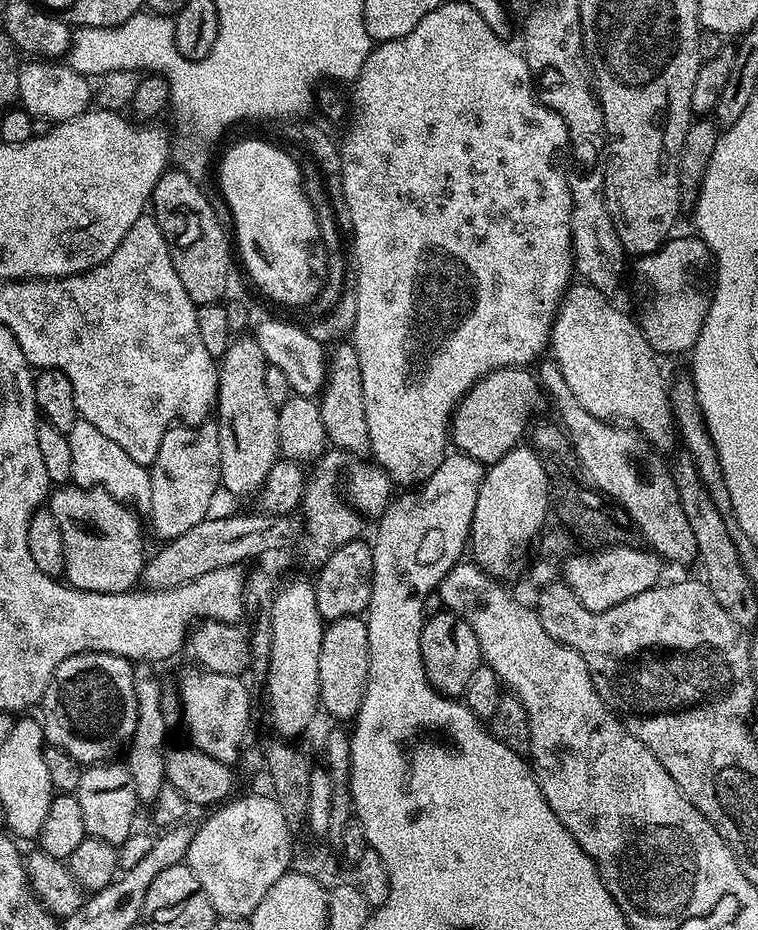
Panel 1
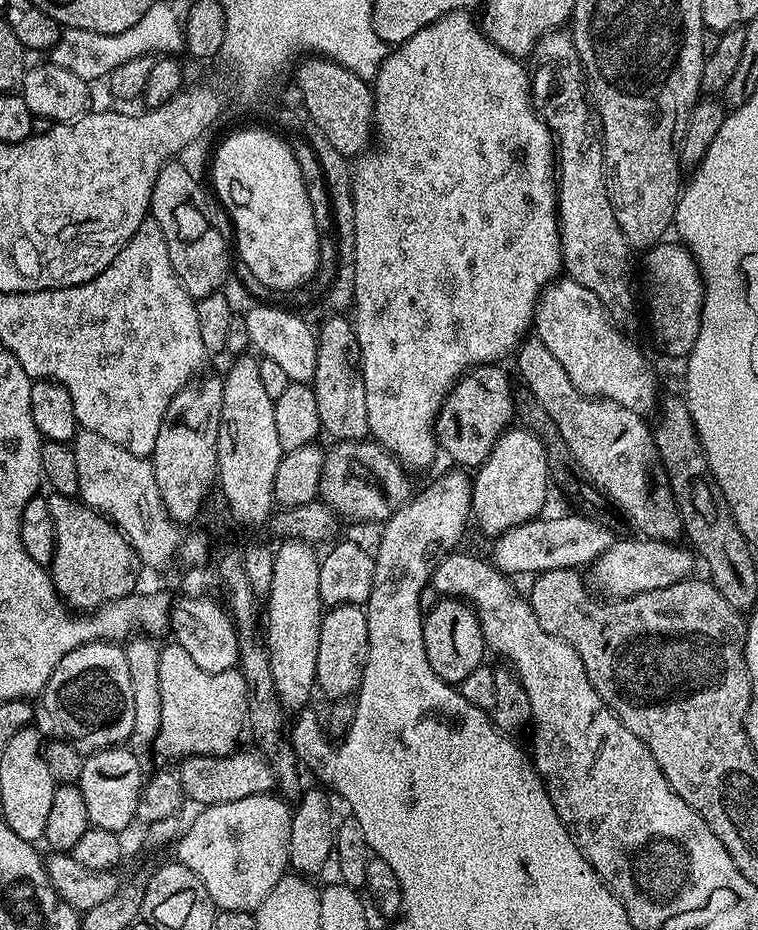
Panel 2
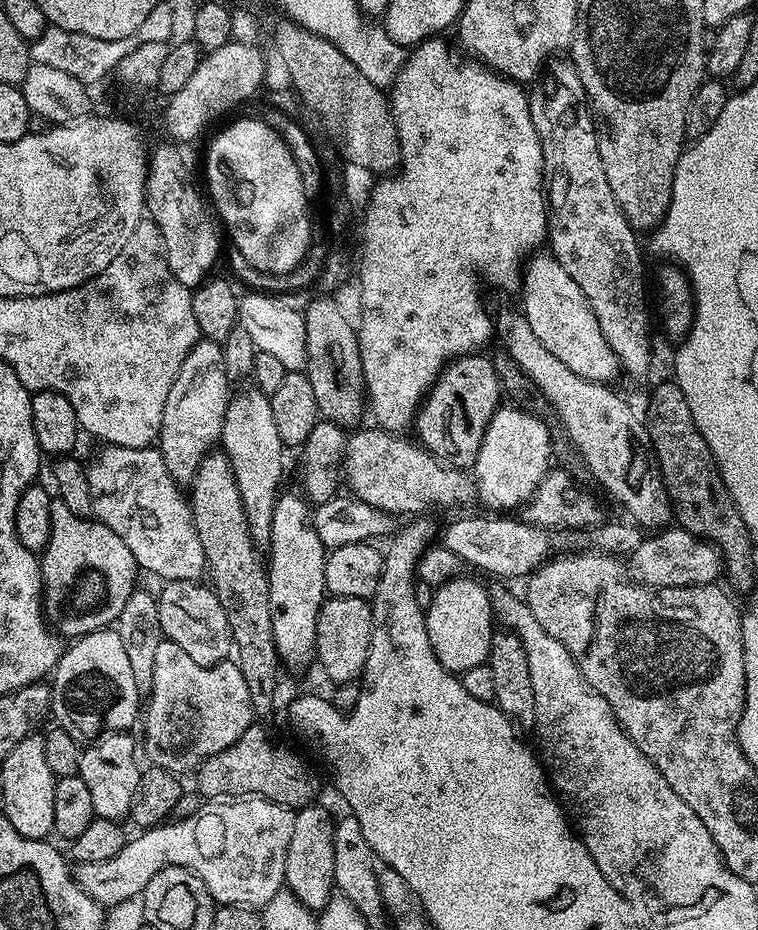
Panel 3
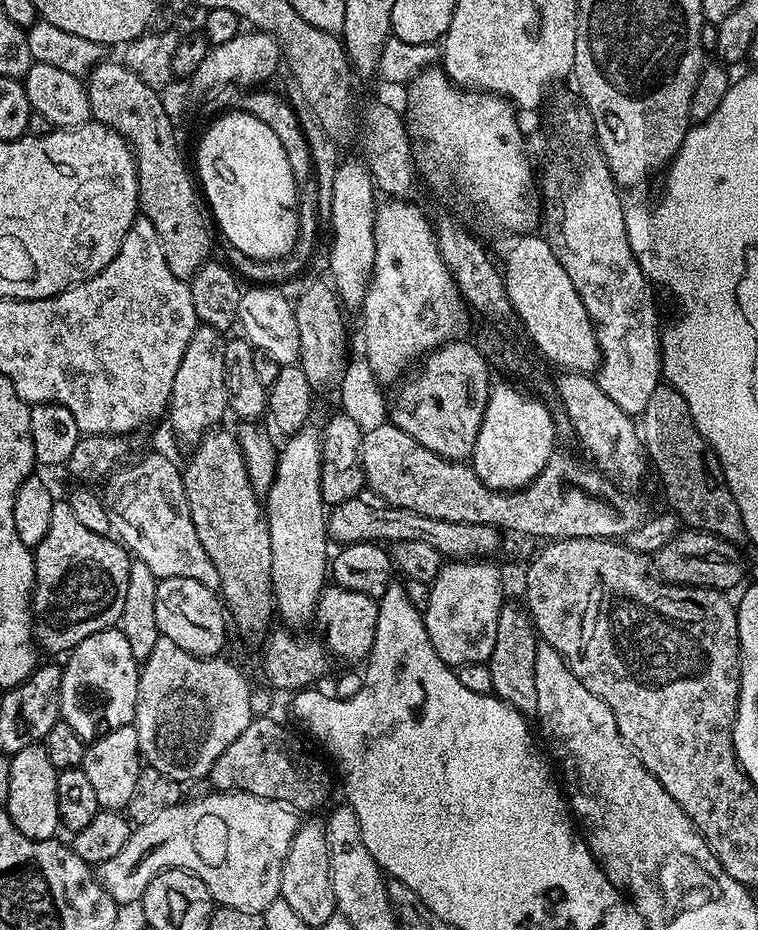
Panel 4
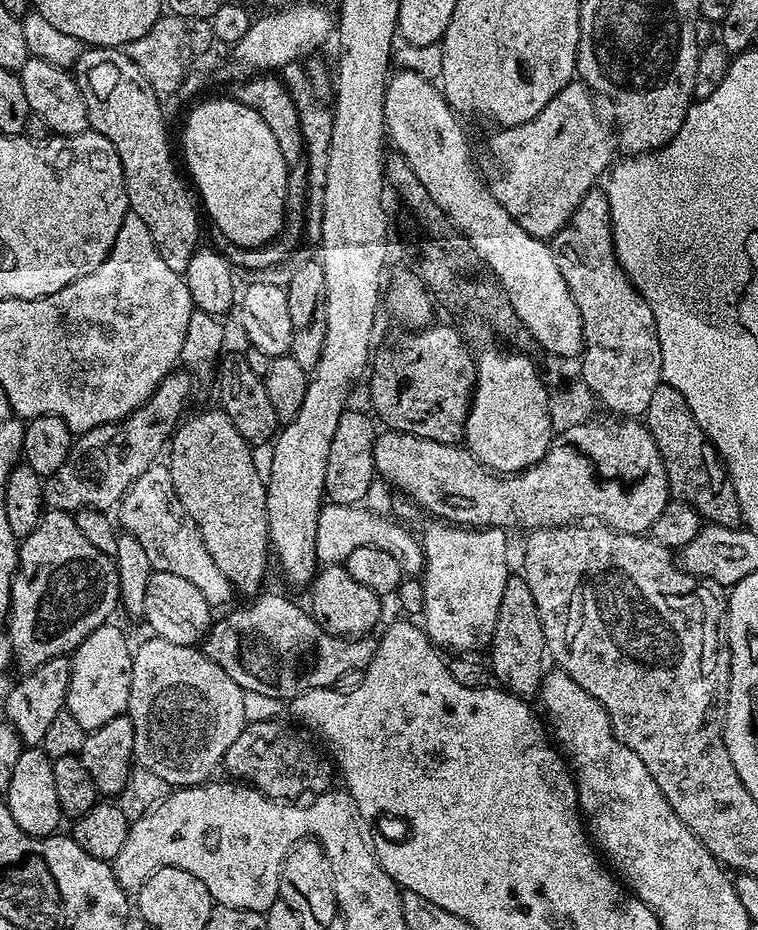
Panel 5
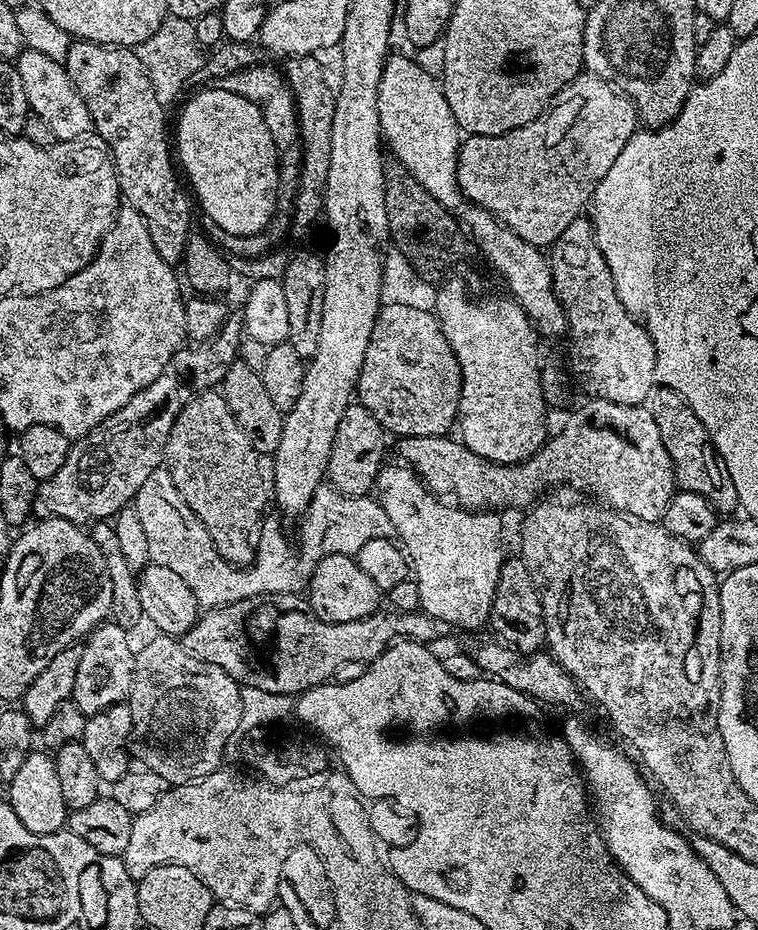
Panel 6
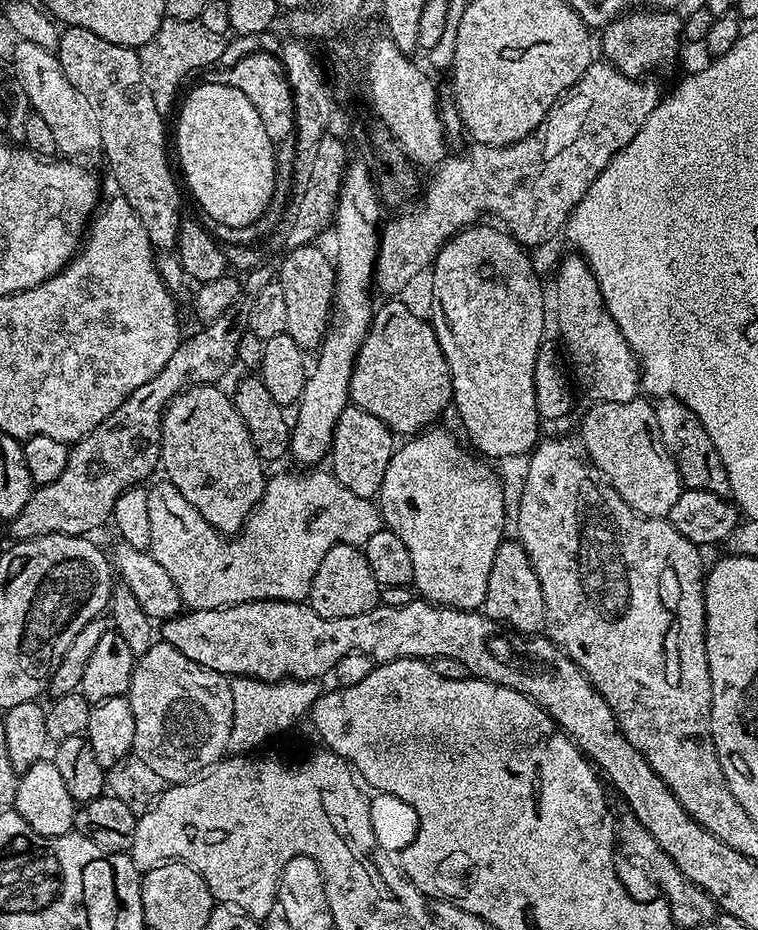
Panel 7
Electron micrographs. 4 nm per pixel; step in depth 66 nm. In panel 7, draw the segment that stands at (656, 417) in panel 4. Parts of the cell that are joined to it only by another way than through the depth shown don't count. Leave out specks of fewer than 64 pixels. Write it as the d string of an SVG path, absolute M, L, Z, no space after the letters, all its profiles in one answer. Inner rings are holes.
M673 396L659 397L654 407L662 442L666 450L676 457L681 485L684 488L701 488L720 497L727 497L730 493L730 478L726 474L726 466L722 466L722 458L718 458L718 450L714 450L714 442L710 442L710 434L706 434L694 410L690 410L690 406L686 406Z

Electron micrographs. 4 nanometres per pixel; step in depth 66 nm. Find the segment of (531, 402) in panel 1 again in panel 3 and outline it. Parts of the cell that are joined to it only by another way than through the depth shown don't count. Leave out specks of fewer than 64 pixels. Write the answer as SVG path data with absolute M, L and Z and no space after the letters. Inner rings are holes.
M484 354L458 356L444 368L428 389L424 403L416 410L415 439L437 460L461 470L473 467L488 423L502 404L500 379L491 359Z

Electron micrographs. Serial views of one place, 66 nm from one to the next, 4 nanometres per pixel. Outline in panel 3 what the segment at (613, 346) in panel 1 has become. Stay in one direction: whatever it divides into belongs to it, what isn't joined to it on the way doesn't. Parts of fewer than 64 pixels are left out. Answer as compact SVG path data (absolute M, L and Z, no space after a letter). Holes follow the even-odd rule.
M536 254L523 265L522 289L524 288L524 317L530 322L530 330L534 330L534 338L570 366L574 374L587 380L612 382L622 369L614 350L610 350L610 342L606 342L602 334L602 326L598 326L598 318L594 318L594 310L590 310L590 302L586 302L586 294L578 287L578 282L562 270L555 256Z

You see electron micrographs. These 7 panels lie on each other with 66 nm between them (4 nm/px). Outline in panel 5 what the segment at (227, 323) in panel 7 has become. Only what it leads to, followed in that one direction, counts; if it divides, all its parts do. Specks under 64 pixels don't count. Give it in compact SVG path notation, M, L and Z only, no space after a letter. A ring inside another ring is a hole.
M173 370L160 383L158 390L154 390L152 397L141 408L133 410L125 420L79 433L66 462L58 466L54 476L43 481L45 505L58 512L73 514L84 508L115 509L130 485L146 474L151 464L161 459L172 433L185 415L184 403L192 392L192 383L194 377L191 372Z

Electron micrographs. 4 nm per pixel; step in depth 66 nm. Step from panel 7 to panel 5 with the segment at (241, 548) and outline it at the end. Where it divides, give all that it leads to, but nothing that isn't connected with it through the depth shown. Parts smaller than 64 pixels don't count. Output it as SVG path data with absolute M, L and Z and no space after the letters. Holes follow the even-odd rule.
M167 463L151 464L137 480L130 485L124 499L118 505L119 523L123 531L129 532L146 549L150 558L150 566L157 572L165 571L186 578L202 592L206 602L211 606L224 604L234 596L232 583L214 566L214 558L210 558L210 550L206 550L206 542L202 542L202 534L186 514L186 506L178 502L178 494L174 490L174 482L170 478ZM331 502L325 503L324 507L320 509L320 513L318 514L318 534L316 535L317 561L319 561L321 565L335 564L337 562L347 562L347 560L350 558L350 554L354 554L354 550L358 550L358 546L374 546L378 550L386 550L386 554L391 554L391 556L398 561L398 566L402 566L402 570L409 577L412 577L412 578L419 577L424 570L424 548L422 545L420 545L419 539L417 539L415 535L412 537L411 534L408 533L407 530L404 529L402 525L395 524L395 522L400 523L400 522L397 522L395 519L392 519L393 520L392 521L386 516L379 516L378 513L371 512L370 509L364 508L364 507L368 507L368 506L361 506L360 504L334 504Z

